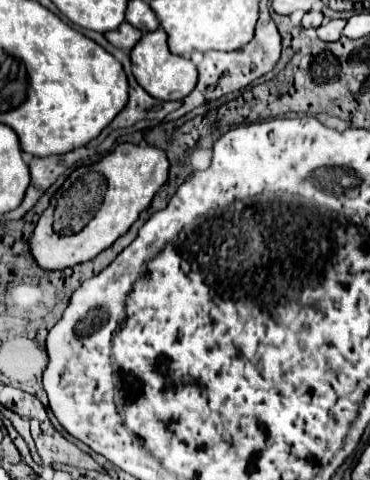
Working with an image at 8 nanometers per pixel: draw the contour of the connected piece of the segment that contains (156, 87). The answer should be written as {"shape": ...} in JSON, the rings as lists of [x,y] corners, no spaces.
{"shape":[[[159,27],[157,31],[145,33],[137,47],[131,51],[131,63],[133,63],[133,75],[137,83],[155,99],[161,101],[175,101],[185,99],[197,85],[197,67],[191,59],[185,59],[181,55],[173,55],[167,47],[167,33]]]}

